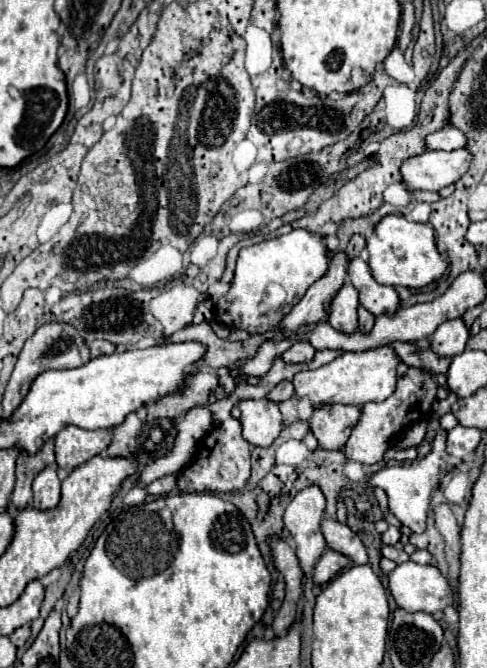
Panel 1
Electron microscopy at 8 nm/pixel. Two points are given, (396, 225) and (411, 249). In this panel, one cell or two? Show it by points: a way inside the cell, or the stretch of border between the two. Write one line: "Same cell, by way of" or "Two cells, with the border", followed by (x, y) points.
Same cell, by way of (407, 228)

